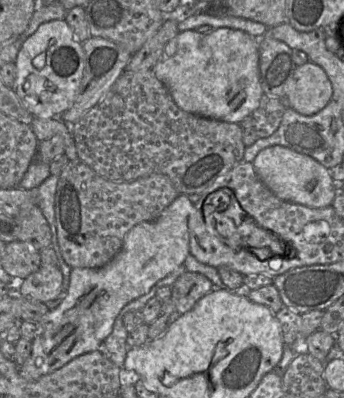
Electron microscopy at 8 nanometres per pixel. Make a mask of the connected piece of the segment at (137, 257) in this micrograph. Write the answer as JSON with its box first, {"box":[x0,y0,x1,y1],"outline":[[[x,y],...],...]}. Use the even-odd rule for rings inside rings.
{"box":[19,194,195,381],"outline":[[[180,194],[153,221],[135,225],[125,236],[121,250],[100,268],[74,267],[65,299],[37,323],[32,353],[19,367],[20,375],[33,381],[50,374],[74,358],[98,350],[110,335],[121,309],[148,293],[160,280],[184,264],[190,253],[188,217],[195,205]]]}

